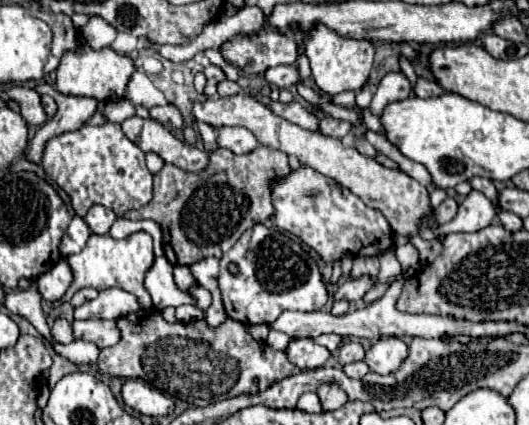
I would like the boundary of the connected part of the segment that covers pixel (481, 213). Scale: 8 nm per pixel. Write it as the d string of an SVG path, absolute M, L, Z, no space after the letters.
M473 190L459 206L457 216L443 226L437 226L437 230L425 228L419 232L423 240L431 240L437 234L449 234L449 232L479 232L493 224L493 218L497 216L495 206L489 198L485 198L481 192Z

